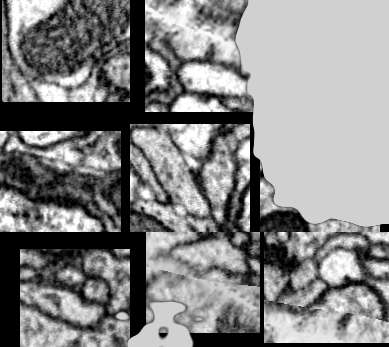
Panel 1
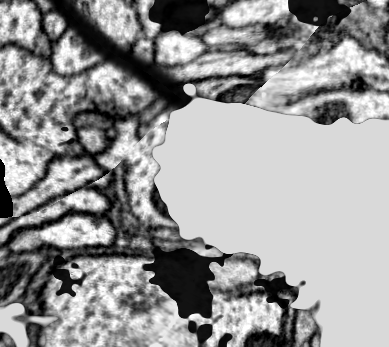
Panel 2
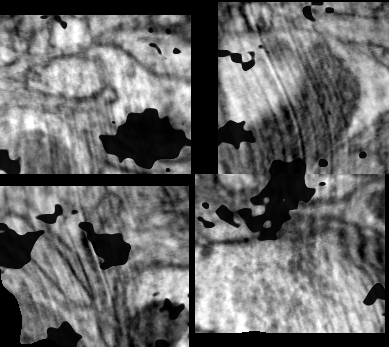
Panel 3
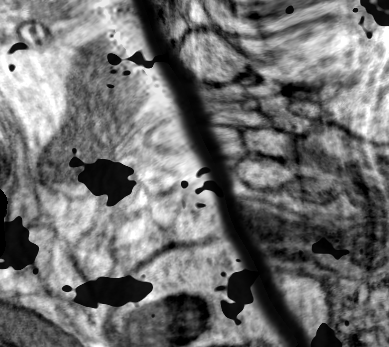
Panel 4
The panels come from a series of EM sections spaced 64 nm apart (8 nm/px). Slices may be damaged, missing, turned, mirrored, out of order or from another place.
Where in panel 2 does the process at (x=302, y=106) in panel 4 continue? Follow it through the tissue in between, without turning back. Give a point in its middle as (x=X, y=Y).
(x=92, y=140)

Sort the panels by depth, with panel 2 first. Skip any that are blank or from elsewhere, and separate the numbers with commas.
2, 3, 1, 4

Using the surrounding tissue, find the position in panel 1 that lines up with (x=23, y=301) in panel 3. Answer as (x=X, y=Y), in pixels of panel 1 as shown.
(x=135, y=216)

